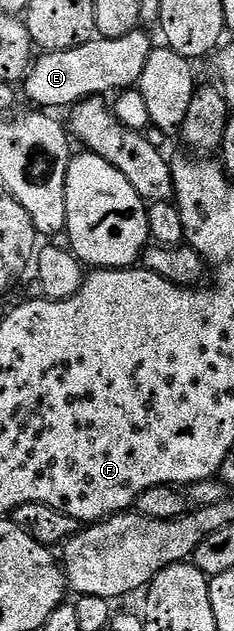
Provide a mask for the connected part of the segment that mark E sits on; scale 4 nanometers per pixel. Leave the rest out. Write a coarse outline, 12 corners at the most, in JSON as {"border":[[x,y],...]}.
{"border":[[143,32],[41,52],[22,82],[44,111],[133,88]]}

